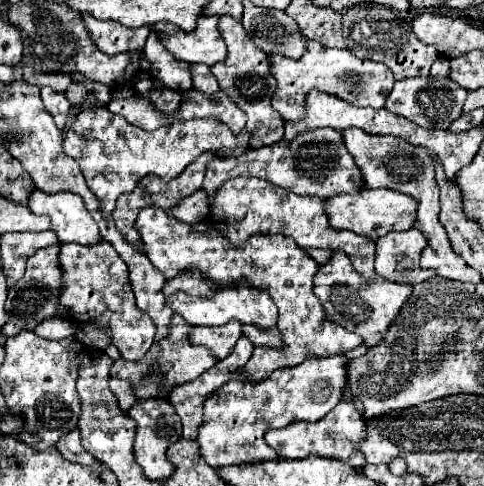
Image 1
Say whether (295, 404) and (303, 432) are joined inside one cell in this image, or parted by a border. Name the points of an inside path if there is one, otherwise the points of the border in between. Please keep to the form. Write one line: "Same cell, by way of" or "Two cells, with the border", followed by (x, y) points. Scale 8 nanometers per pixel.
Two cells, with the border (281, 458), (281, 454), (265, 442), (265, 436), (268, 431), (283, 429), (286, 425), (298, 421), (319, 421), (345, 398)

